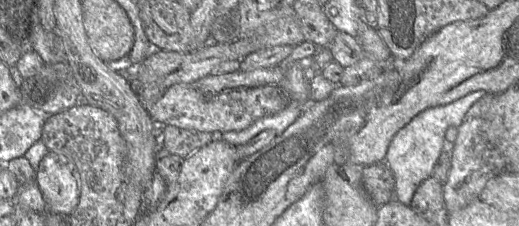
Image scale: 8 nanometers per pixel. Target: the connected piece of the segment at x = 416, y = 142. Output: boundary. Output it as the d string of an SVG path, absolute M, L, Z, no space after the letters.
M477 90L445 105L430 107L414 117L392 139L384 162L391 168L395 177L395 200L410 206L418 186L432 175L434 165L441 153L447 149L446 130L450 126L458 127L474 103L487 94Z

